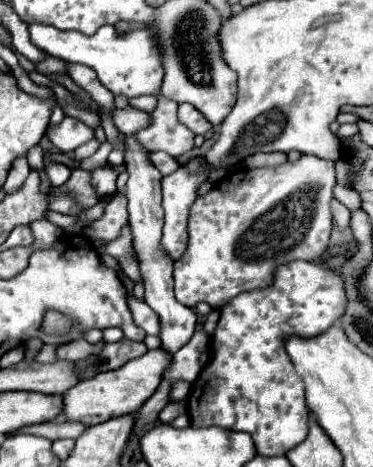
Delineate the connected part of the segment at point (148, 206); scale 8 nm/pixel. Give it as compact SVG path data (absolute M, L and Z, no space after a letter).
M133 134L125 136L125 168L129 174L127 180L127 200L129 200L129 226L133 232L133 246L137 250L139 268L143 274L145 284L145 302L155 310L159 316L159 338L161 350L167 354L177 352L195 332L195 310L179 304L173 294L173 260L167 258L161 248L161 228L163 228L163 208L161 208L161 172L151 164L149 152L141 148Z

